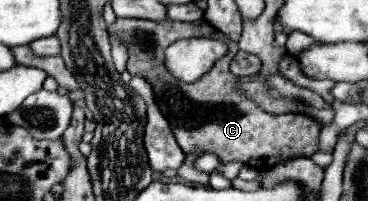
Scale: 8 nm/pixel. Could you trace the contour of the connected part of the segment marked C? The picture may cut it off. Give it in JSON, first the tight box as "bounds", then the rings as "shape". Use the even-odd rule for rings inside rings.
{"bounds":[108,18,320,170],"shape":[[[116,18],[114,24],[108,26],[108,34],[120,38],[128,50],[128,72],[146,76],[150,86],[154,88],[154,98],[158,102],[160,112],[172,126],[178,146],[186,154],[216,154],[220,162],[242,162],[256,170],[270,170],[280,162],[286,162],[296,156],[312,156],[318,150],[318,134],[320,126],[302,114],[266,114],[252,100],[236,90],[236,76],[230,72],[230,62],[238,52],[238,42],[226,38],[220,30],[210,26],[206,20],[198,22],[174,22],[168,20],[164,24],[150,20],[130,20]],[[192,36],[210,36],[224,40],[230,52],[216,60],[216,64],[206,72],[198,82],[186,84],[174,78],[164,66],[164,50],[180,40]]]}

